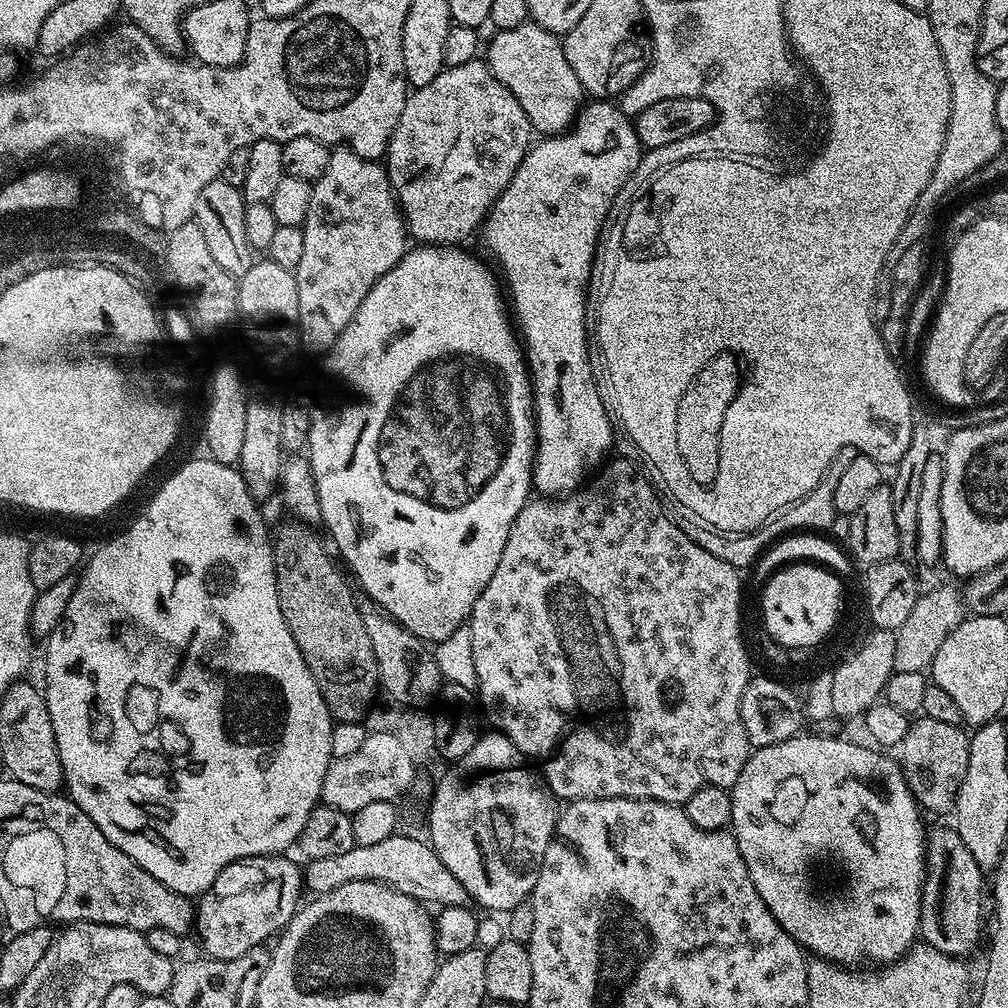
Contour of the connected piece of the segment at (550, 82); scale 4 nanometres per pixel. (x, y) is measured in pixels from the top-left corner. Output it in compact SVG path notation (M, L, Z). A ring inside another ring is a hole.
M531 22L510 30L499 30L495 35L496 37L486 44L486 63L494 78L498 78L498 82L502 82L502 86L506 86L506 90L510 90L514 98L518 98L518 106L526 110L526 118L530 118L537 133L550 137L567 132L585 103L586 93L578 82L578 74L574 74L574 70L570 70L570 62L566 62L561 37Z

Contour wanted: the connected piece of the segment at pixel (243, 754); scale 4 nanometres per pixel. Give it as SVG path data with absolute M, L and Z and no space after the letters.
M188 464L155 499L156 504L148 507L148 516L132 532L117 531L113 540L87 557L66 614L46 637L42 691L58 742L67 795L106 834L108 841L142 866L146 874L178 894L196 898L211 886L222 869L243 856L284 854L299 841L310 814L321 803L322 782L333 762L330 734L334 721L318 682L314 682L314 674L310 674L310 666L306 666L298 650L298 642L294 642L294 634L290 634L290 626L286 626L286 618L282 618L272 557L273 537L264 525L261 505L246 490L239 467Z

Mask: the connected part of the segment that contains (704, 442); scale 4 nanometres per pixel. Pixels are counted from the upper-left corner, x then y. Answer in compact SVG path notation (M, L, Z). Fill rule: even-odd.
M720 352L695 376L678 406L678 450L694 482L704 487L712 484L718 474L720 438L723 420L742 383L739 359L729 352Z

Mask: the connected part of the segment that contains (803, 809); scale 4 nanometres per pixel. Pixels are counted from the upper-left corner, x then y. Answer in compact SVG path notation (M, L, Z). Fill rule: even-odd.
M797 734L774 746L755 749L749 755L746 766L742 766L742 774L738 774L738 782L734 782L730 790L732 798L730 831L738 842L738 850L742 850L742 862L746 862L746 870L750 874L750 882L754 882L754 890L758 898L766 902L770 914L774 914L782 930L786 930L790 938L798 941L805 953L841 966L895 964L917 943L920 930L920 890L924 887L926 875L926 832L924 836L923 818L925 817L922 815L922 808L917 803L916 795L908 788L908 779L904 776L899 763L893 757L891 760L888 757L891 755L887 751L877 750L872 746L863 748L862 745L851 744L848 740L804 735ZM819 856L840 860L844 868L808 868Z

